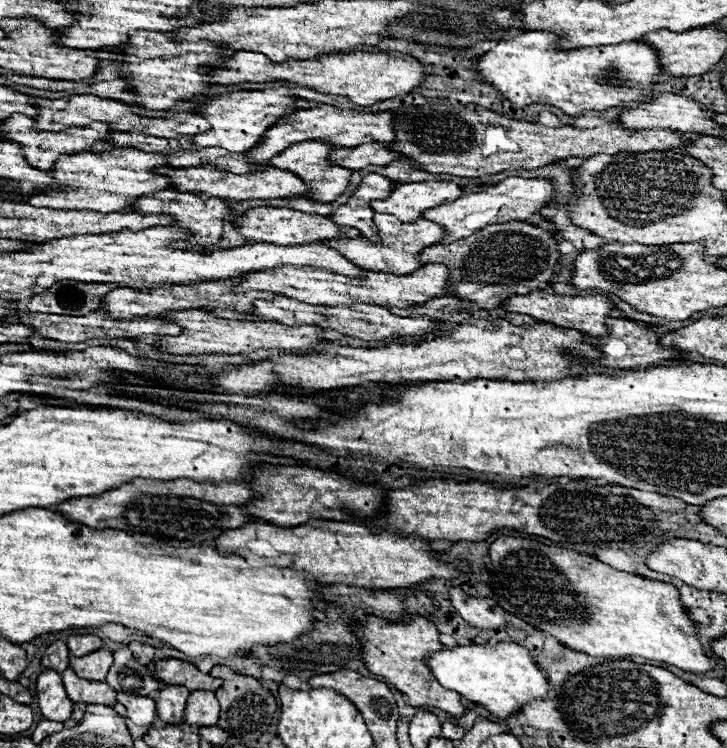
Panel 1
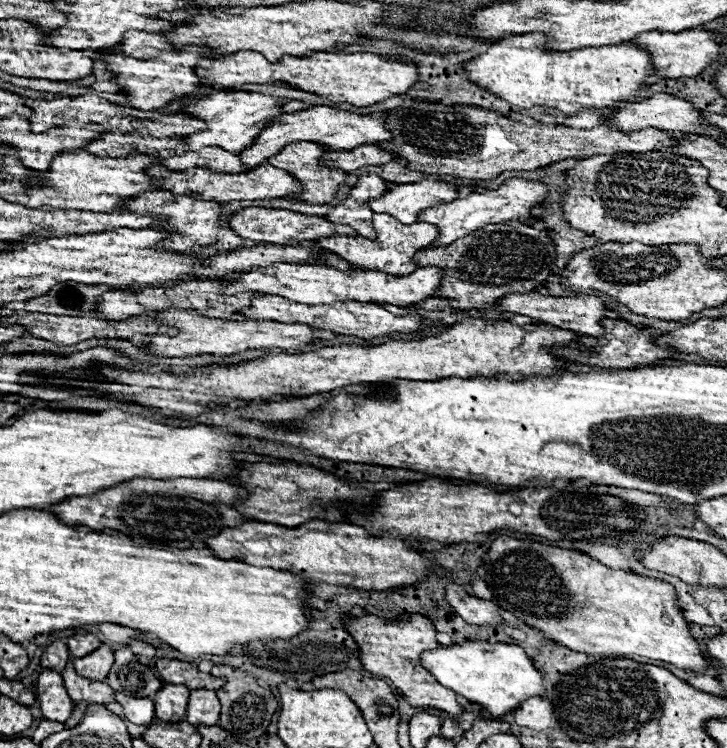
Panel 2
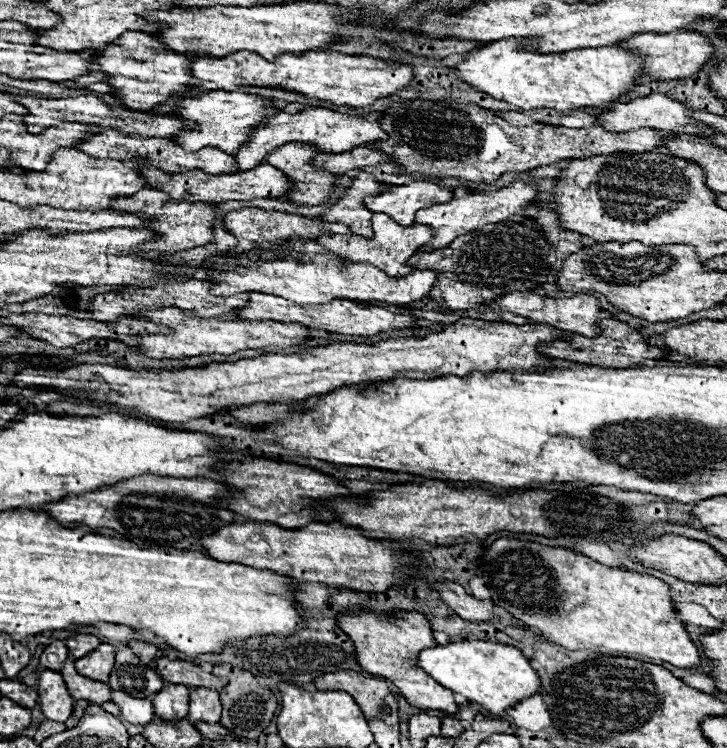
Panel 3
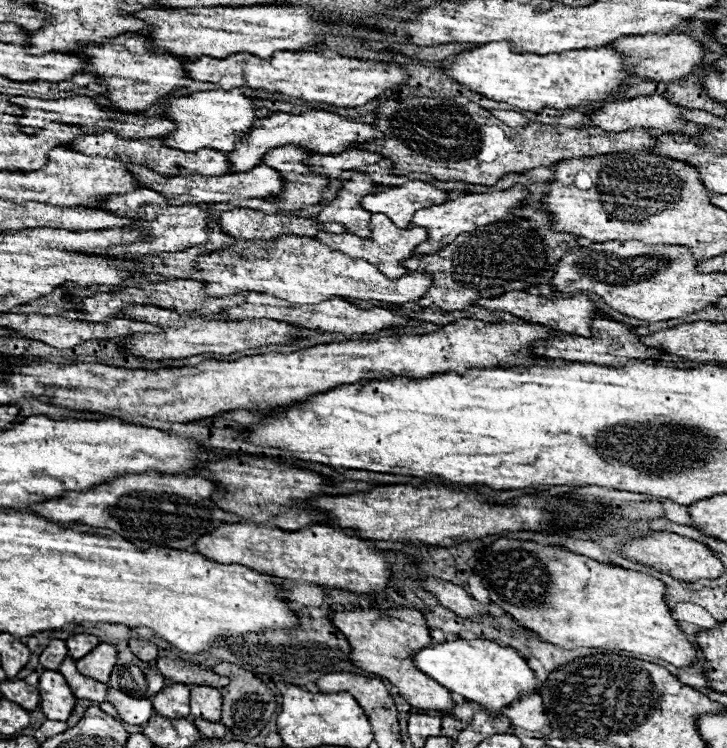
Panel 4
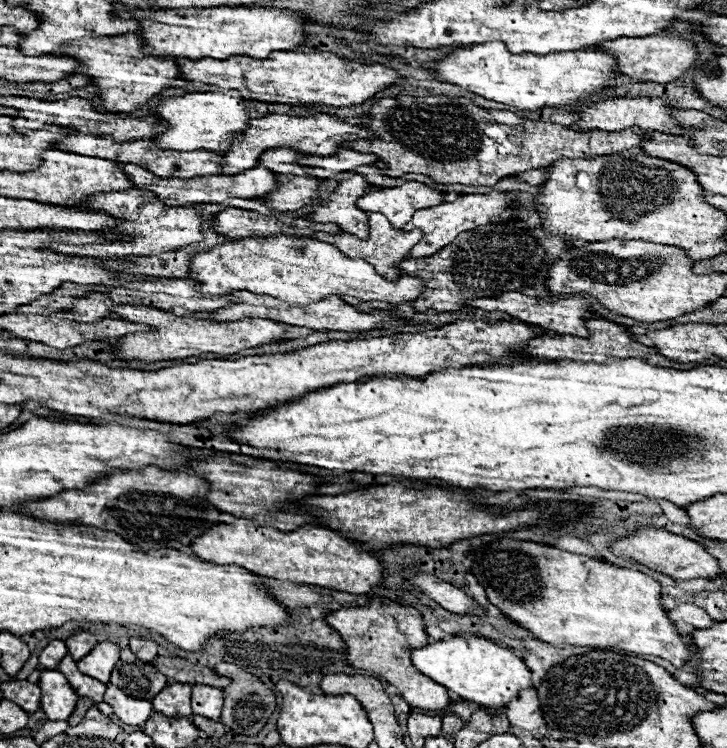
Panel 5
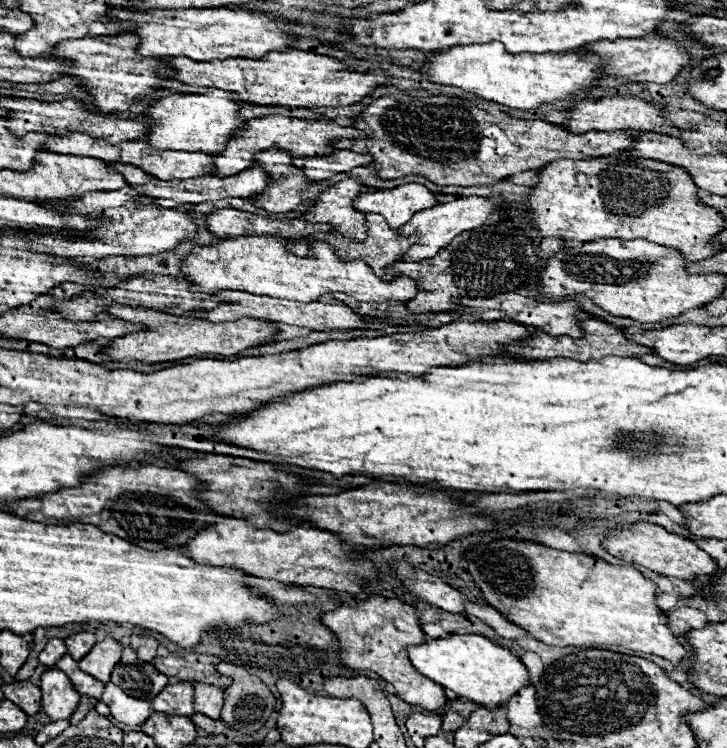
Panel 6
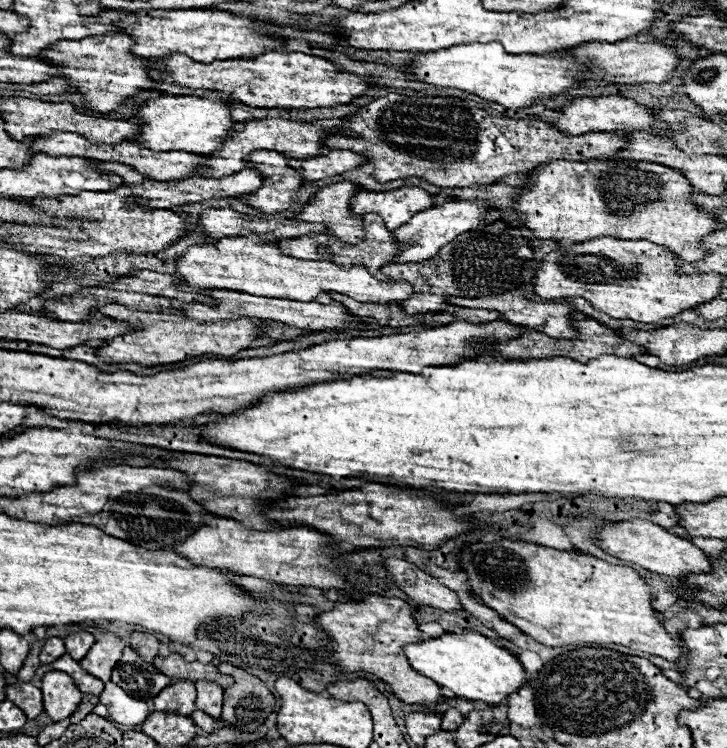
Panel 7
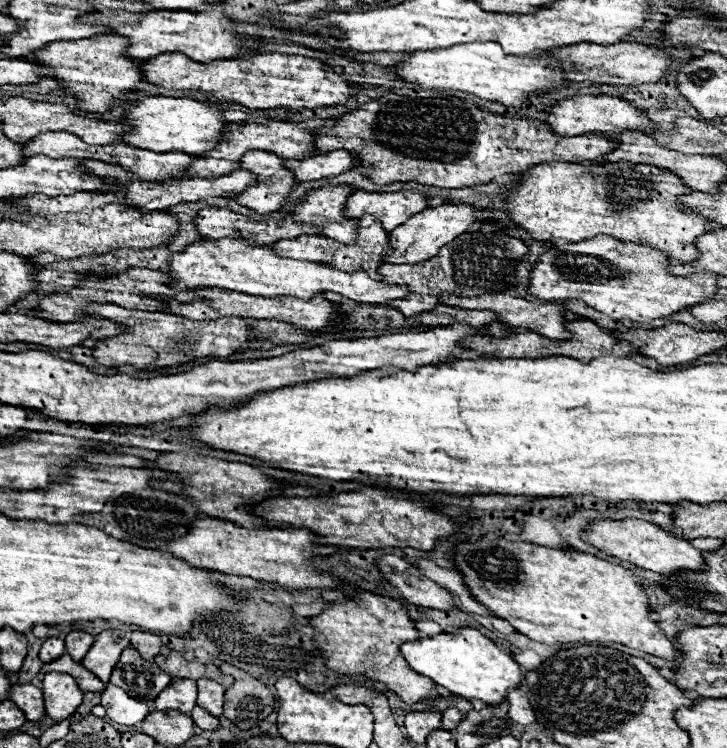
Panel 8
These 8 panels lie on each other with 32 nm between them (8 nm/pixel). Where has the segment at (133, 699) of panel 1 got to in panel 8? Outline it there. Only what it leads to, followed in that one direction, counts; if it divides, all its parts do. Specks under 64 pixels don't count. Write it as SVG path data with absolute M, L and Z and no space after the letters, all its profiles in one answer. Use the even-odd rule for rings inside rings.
M108 684L108 688L102 694L102 702L106 708L106 716L122 726L134 726L138 722L142 722L146 718L146 714L150 712L150 706L130 698L122 688Z

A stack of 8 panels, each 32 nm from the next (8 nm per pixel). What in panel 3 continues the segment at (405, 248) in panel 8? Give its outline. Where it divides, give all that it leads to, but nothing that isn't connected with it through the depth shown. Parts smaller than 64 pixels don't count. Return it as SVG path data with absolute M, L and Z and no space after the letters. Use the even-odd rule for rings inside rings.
M512 182L506 188L500 188L496 192L482 192L482 194L468 194L466 198L454 198L446 204L436 204L432 208L424 208L416 214L414 222L416 224L426 224L432 228L434 236L430 240L430 244L424 244L418 252L432 252L434 248L444 248L446 244L450 244L454 238L466 234L466 232L474 232L486 224L498 224L504 222L520 212L526 210L526 206L534 200L536 190L532 184L524 184L524 182Z

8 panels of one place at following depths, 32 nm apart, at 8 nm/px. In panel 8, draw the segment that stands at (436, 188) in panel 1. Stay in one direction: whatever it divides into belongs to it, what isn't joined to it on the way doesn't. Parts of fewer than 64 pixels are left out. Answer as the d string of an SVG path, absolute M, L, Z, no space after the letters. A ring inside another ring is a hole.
M356 190L354 196L346 200L346 216L360 218L364 214L372 214L382 222L382 228L386 232L392 232L396 226L404 224L410 216L422 212L424 208L426 196L412 190L400 190L390 194Z

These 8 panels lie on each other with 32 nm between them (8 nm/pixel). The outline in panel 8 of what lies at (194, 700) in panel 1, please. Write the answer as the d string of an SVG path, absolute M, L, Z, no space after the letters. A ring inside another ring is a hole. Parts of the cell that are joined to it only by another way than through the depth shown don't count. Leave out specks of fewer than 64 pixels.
M198 680L198 706L208 710L212 716L220 716L224 706L224 692L226 688L214 680Z

